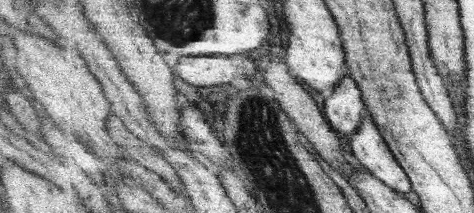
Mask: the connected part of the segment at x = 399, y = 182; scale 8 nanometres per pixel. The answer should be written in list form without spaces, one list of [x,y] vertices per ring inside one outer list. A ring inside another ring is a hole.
[[[366,114],[352,136],[351,152],[374,177],[401,194],[413,190],[413,183],[402,164],[396,159],[380,128],[370,114]]]

